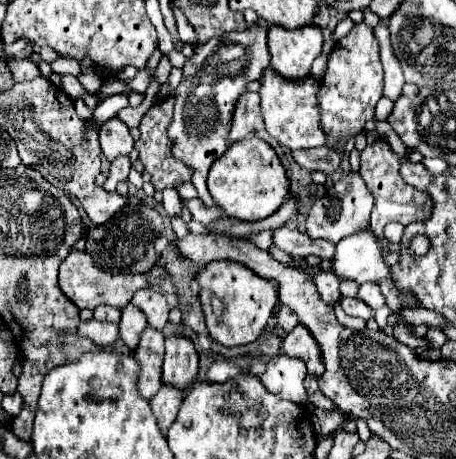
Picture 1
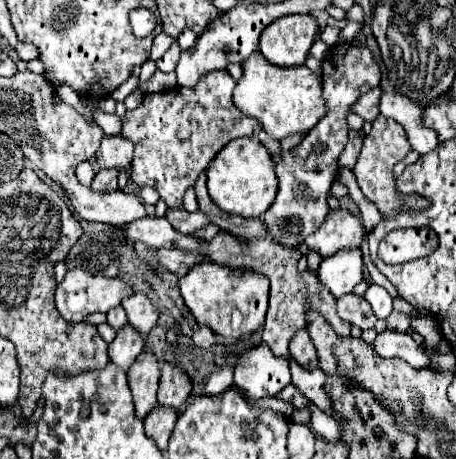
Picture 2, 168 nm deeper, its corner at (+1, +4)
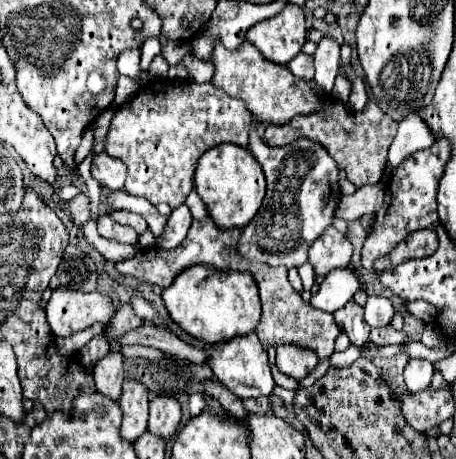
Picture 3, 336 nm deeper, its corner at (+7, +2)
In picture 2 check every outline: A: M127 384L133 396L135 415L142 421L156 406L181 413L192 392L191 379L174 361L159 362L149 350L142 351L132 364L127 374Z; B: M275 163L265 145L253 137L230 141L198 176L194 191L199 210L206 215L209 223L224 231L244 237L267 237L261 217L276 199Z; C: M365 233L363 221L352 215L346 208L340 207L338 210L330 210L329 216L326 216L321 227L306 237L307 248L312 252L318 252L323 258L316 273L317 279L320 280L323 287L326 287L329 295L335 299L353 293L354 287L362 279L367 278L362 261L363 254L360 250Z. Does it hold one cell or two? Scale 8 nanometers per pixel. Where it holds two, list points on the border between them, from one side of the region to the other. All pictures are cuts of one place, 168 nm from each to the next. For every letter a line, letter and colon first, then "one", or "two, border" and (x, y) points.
A: two, border (161, 362), (156, 393), (156, 402), (159, 405)
B: two, border (205, 170), (207, 193), (221, 209), (243, 217), (260, 218)
C: two, border (359, 248), (354, 247), (349, 250), (342, 250), (323, 259)

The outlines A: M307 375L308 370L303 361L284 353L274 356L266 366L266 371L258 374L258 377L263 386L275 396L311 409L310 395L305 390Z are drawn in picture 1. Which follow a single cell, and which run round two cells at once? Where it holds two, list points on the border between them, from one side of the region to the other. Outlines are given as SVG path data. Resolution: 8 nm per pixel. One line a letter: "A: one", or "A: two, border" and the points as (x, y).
A: one

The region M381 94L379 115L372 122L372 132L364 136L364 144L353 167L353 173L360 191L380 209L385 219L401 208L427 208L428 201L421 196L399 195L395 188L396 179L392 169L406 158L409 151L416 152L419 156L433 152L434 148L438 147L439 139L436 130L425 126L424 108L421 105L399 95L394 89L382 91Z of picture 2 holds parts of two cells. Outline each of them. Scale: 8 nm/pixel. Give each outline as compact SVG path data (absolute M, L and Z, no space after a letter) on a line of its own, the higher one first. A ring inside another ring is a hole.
M394 89L381 92L379 115L391 118L403 128L410 151L419 156L433 152L438 147L436 130L425 126L424 108L418 103L399 95Z
M378 115L372 122L371 131L370 134L364 136L364 144L362 144L360 156L358 156L358 161L353 167L353 173L360 191L380 209L383 219L390 217L393 213L397 213L401 208L427 208L427 199L417 195L399 195L395 188L396 179L393 176L392 169L397 163L404 160L410 151L403 128L398 125L396 120Z

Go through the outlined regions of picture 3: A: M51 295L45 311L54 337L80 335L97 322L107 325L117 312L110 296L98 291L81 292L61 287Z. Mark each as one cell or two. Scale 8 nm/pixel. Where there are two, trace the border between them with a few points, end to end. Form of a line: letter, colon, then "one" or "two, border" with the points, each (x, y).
A: one

